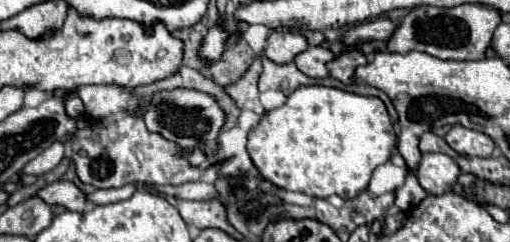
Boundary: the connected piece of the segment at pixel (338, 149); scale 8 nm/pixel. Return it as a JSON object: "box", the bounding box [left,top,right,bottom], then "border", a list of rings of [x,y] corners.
{"box":[248,87,394,199],"border":[[[298,87],[282,107],[264,113],[260,123],[248,133],[248,153],[266,181],[286,191],[300,191],[322,199],[330,195],[348,199],[362,193],[372,171],[390,159],[394,145],[392,121],[378,97],[362,97],[334,87]]]}

